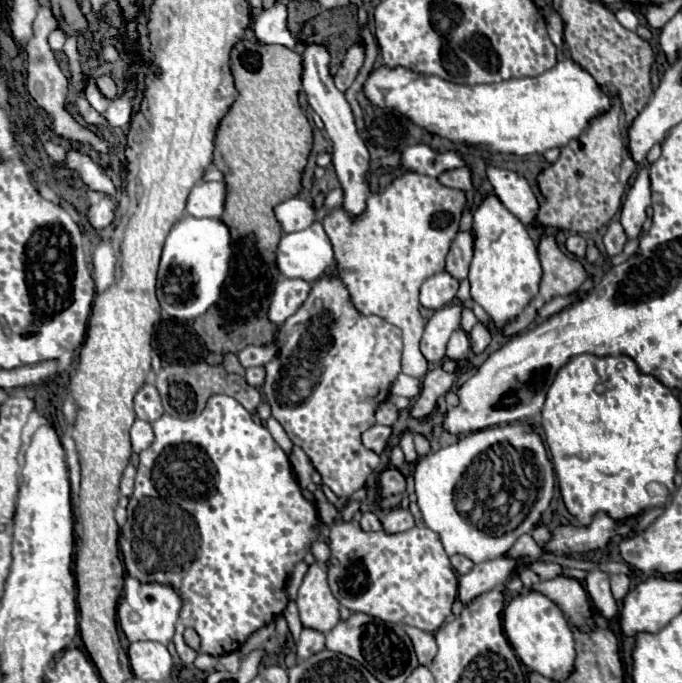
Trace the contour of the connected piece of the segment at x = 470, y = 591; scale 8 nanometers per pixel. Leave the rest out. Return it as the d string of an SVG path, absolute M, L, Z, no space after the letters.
M502 554L500 558L482 562L482 564L474 564L474 568L460 576L460 594L458 598L462 602L468 602L472 598L476 598L478 594L484 594L496 586L502 586L518 568L518 560L510 558L508 554Z

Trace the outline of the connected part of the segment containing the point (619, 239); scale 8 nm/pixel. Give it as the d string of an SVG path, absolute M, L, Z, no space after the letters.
M610 222L606 234L604 234L604 248L608 252L608 256L616 256L622 252L626 244L626 238L624 238L624 228L618 224L618 222Z

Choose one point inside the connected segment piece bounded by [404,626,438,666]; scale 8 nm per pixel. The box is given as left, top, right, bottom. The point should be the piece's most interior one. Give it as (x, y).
(425, 645)

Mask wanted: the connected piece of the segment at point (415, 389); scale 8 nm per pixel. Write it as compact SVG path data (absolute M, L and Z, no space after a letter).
M400 374L396 378L396 382L392 384L392 394L406 396L406 398L418 398L418 394L420 394L420 380L412 378L412 376L406 376L406 374Z

